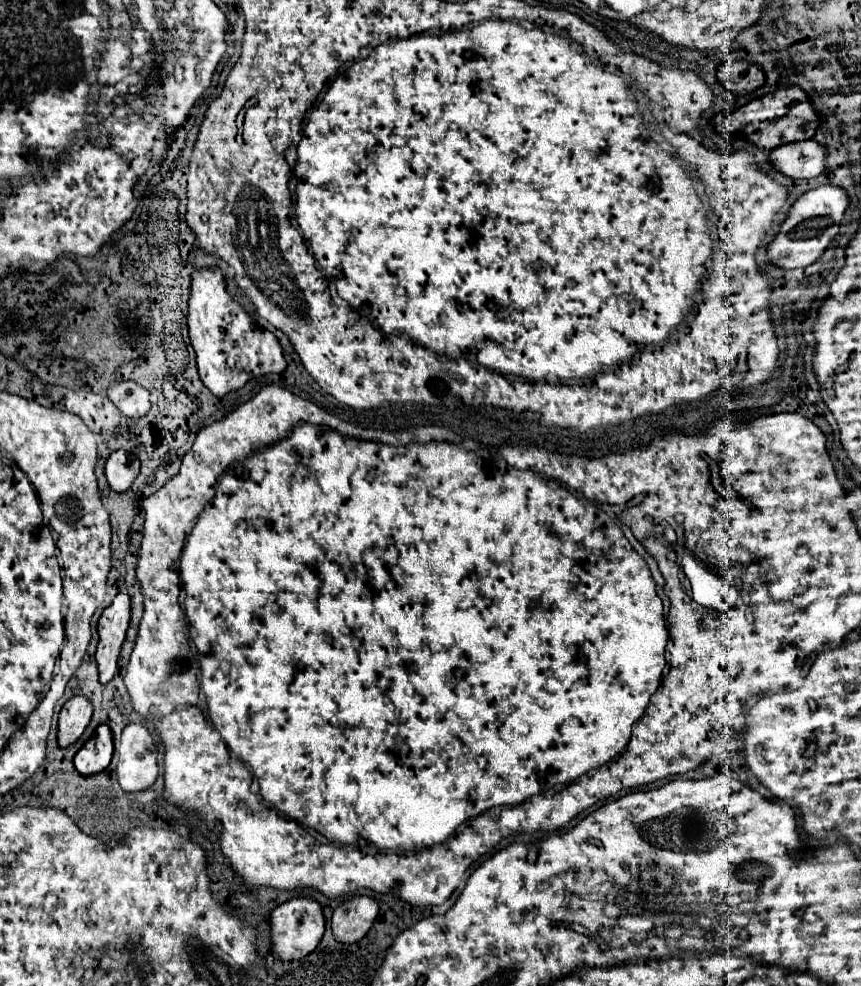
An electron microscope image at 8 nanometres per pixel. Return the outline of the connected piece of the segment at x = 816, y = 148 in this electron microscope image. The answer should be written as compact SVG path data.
M797 141L773 149L767 161L785 177L813 179L825 171L827 151L817 141Z

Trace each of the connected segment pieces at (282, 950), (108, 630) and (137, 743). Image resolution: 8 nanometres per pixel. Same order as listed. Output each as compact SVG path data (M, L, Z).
M295 897L283 905L279 905L269 919L271 929L271 955L279 961L299 961L307 957L315 947L319 945L323 931L325 931L325 919L321 907L307 899L307 897Z
M119 593L113 603L99 617L99 645L95 661L99 667L99 683L109 683L119 671L117 657L129 625L129 595Z
M131 723L121 733L117 779L127 793L149 789L157 779L157 747L141 723Z

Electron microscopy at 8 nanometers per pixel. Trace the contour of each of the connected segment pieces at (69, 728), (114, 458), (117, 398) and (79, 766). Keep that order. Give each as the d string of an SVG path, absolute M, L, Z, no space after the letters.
M71 697L59 713L57 745L63 749L73 745L89 725L91 713L93 713L93 705L85 697Z
M119 449L113 451L105 461L105 479L113 491L127 491L133 479L139 475L139 459L137 455Z
M119 381L109 385L107 389L107 399L127 417L143 417L151 409L149 401L149 391L135 381Z
M99 725L93 737L77 751L75 755L75 769L83 775L97 775L105 771L111 763L113 755L113 737L107 725Z

